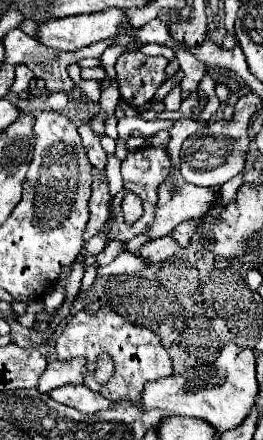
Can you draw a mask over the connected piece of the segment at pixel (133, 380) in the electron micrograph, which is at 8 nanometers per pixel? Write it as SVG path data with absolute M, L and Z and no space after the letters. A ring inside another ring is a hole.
M108 305L100 307L96 313L88 311L78 311L64 327L62 335L56 341L56 353L58 359L70 359L76 355L84 355L88 359L88 379L84 381L86 387L92 391L102 393L106 399L128 399L138 403L140 401L140 391L144 389L144 383L156 381L160 377L172 375L172 361L168 357L168 351L162 347L160 337L150 331L138 317L134 315L116 315ZM102 353L108 353L112 363L114 363L114 375L106 385L98 385L94 381L94 369L96 361Z

